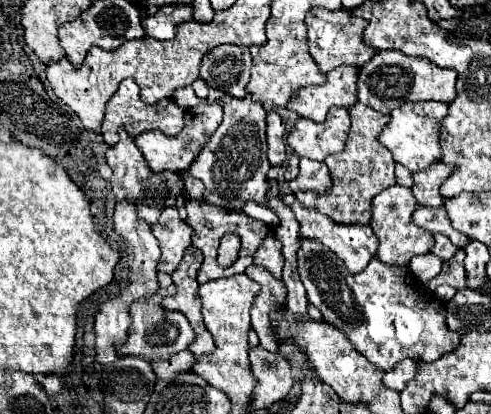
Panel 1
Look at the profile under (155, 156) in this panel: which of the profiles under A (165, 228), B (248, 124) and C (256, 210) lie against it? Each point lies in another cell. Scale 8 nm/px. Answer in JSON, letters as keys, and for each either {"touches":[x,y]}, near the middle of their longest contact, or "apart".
{"A":"apart","B":{"touches":[209,138]},"C":"apart"}

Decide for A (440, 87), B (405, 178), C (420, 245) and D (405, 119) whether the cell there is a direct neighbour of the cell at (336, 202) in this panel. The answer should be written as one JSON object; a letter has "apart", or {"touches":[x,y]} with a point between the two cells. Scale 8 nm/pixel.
{"A":{"touches":[373,108]},"B":{"touches":[394,173]},"C":{"touches":[373,197]},"D":{"touches":[382,144]}}

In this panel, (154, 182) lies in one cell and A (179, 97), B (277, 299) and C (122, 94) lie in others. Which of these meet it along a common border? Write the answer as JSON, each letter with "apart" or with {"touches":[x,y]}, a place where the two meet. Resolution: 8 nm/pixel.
{"A":"apart","B":"apart","C":{"touches":[118,135]}}

